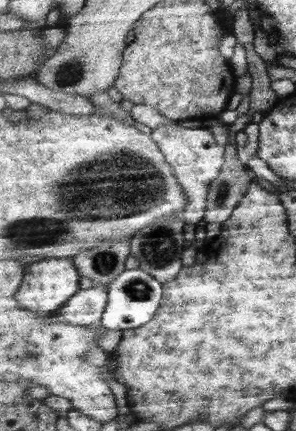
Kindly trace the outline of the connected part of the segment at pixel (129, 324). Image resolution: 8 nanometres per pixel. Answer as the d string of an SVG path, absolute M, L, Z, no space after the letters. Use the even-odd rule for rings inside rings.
M142 268L127 269L121 277L114 280L114 285L109 284L108 287L111 289L110 303L103 317L103 327L114 331L120 329L124 332L126 329L138 329L148 325L156 317L164 301L164 285Z

